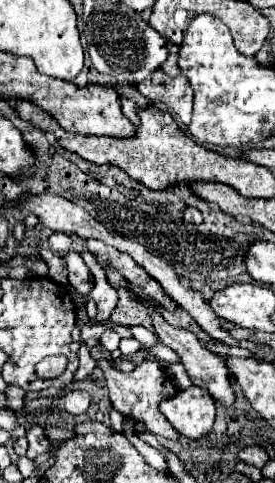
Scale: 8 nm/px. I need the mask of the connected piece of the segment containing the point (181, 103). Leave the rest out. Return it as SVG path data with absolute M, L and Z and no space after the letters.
M162 69L150 73L150 77L136 84L141 95L152 102L162 102L174 111L174 115L188 125L192 117L192 89L184 75L168 77Z

